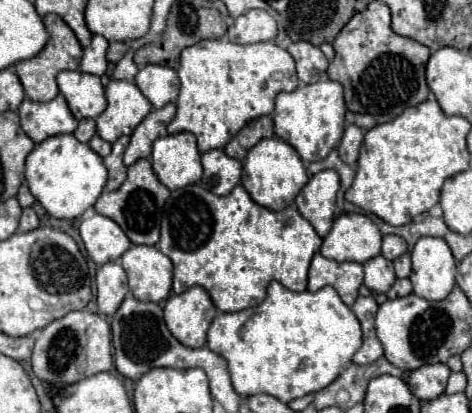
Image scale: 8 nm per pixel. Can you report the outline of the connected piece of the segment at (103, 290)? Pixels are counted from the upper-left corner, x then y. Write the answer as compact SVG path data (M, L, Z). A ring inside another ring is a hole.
M118 261L104 263L96 273L96 287L98 287L98 295L96 295L98 311L102 315L114 315L128 293L126 273L122 265Z

